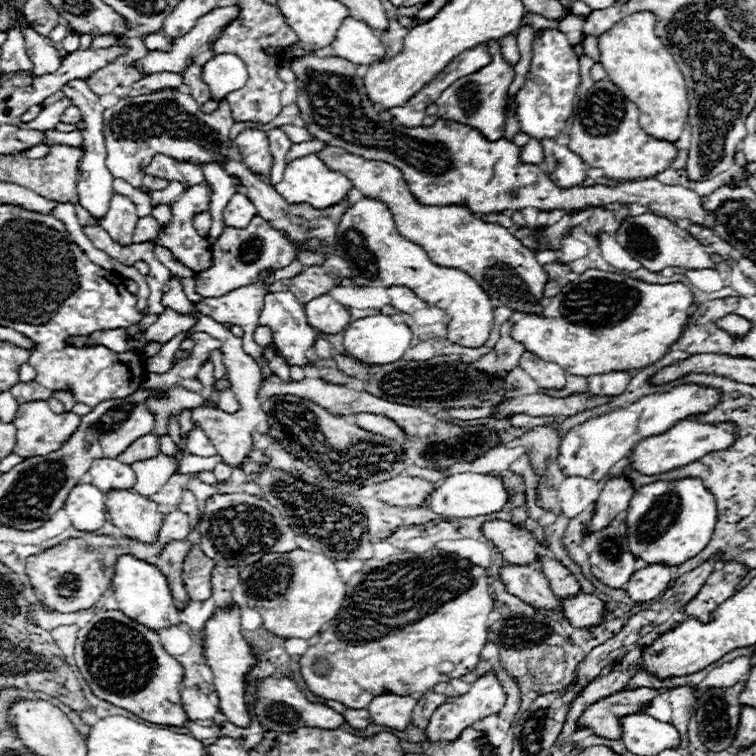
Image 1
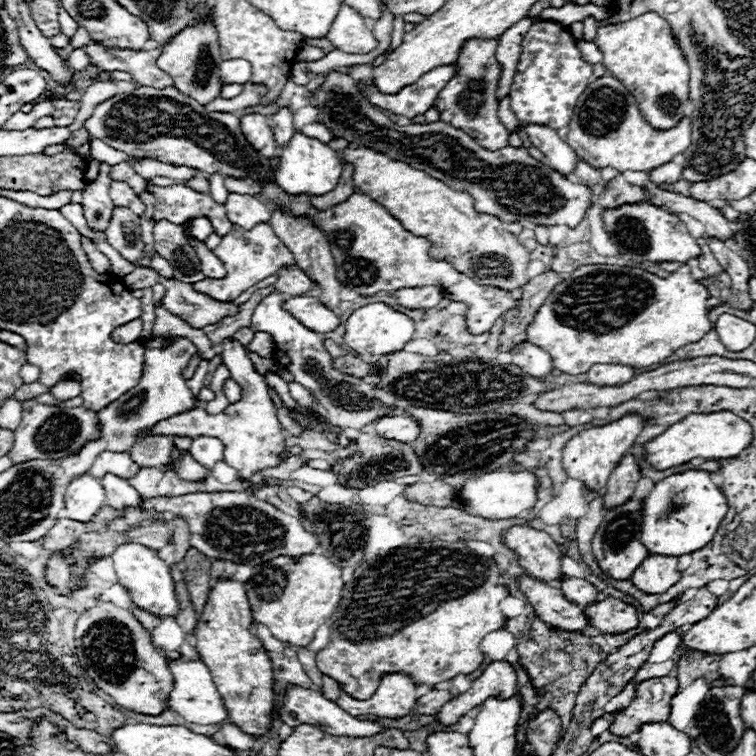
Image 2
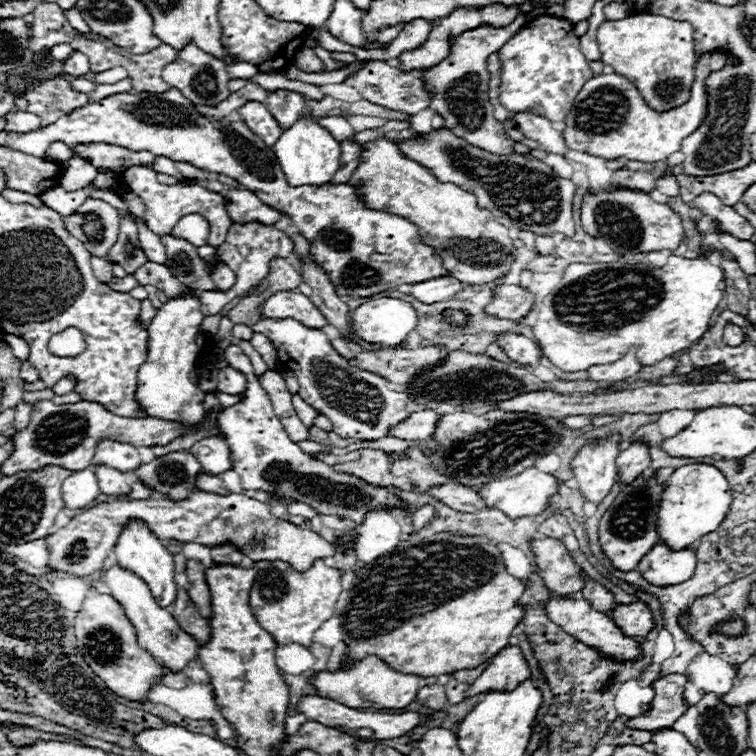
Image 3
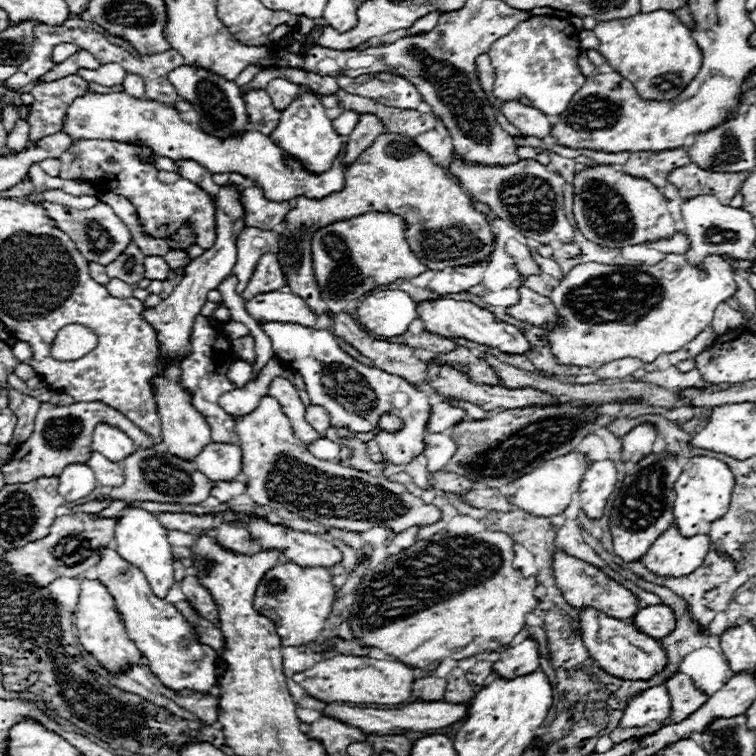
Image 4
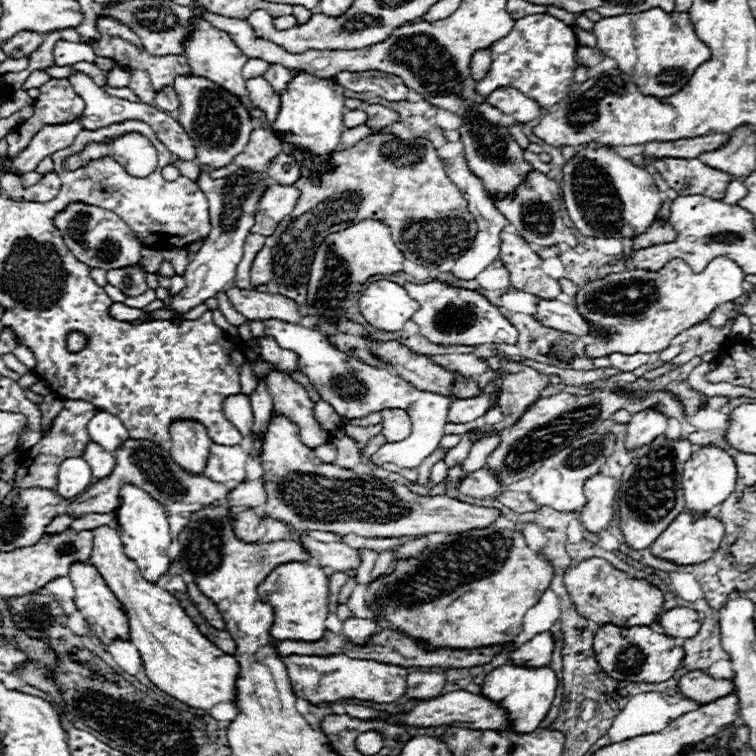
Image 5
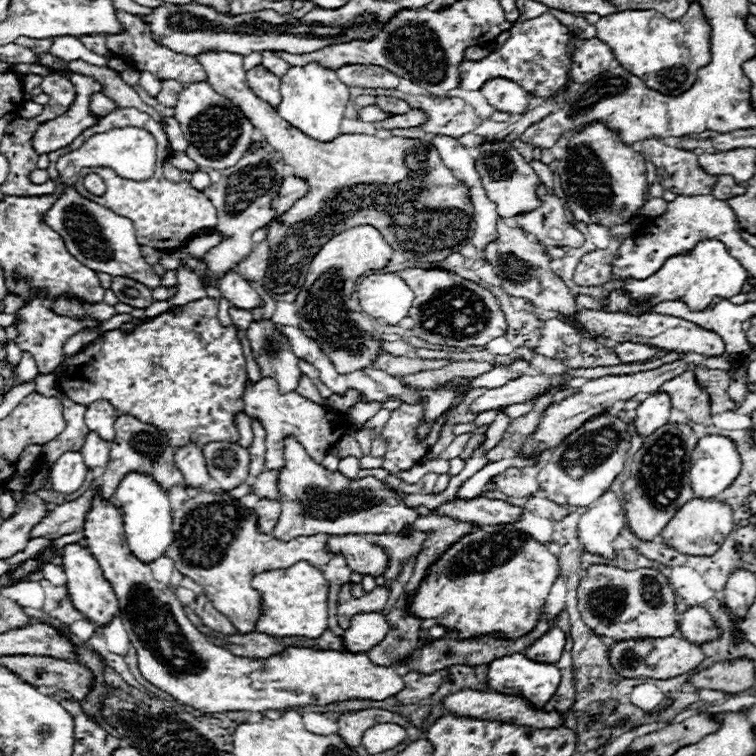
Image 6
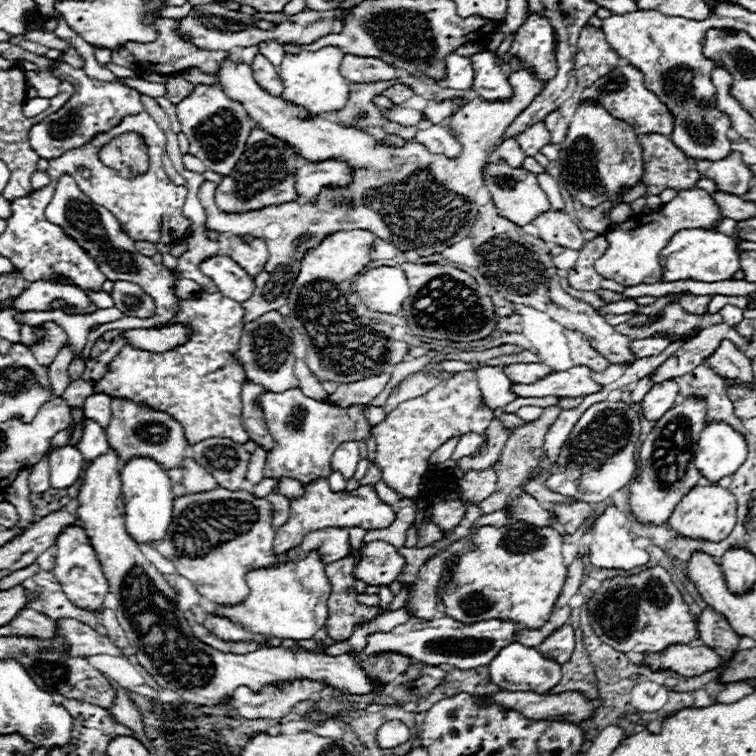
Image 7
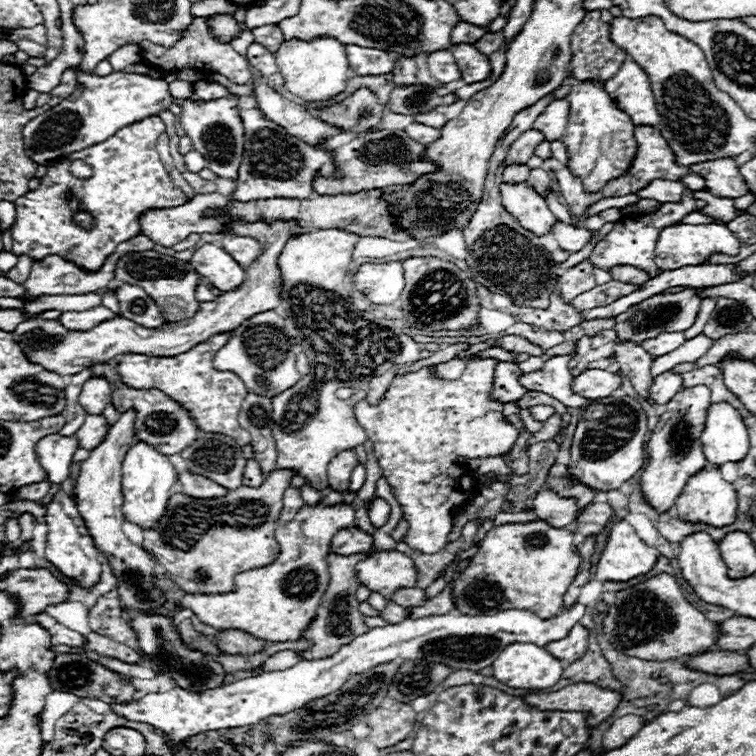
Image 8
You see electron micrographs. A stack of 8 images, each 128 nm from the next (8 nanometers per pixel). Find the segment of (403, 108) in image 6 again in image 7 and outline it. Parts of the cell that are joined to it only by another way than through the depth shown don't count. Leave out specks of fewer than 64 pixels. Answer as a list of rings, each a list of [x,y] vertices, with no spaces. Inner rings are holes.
[[[394,84],[384,92],[384,96],[388,96],[396,104],[404,104],[410,96],[414,96],[414,90],[410,86],[404,86],[404,84]]]

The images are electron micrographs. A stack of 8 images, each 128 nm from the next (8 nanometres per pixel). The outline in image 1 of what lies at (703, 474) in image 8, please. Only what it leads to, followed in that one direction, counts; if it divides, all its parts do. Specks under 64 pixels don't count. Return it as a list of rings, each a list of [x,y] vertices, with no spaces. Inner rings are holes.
[[[648,564],[634,572],[630,578],[630,584],[626,584],[626,592],[632,600],[648,602],[656,596],[660,596],[672,582],[670,566],[666,564]]]

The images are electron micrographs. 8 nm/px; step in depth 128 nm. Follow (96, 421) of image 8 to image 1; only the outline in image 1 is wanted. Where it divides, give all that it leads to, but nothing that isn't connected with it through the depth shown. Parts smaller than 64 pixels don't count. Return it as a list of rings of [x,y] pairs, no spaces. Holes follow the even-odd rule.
[[[110,490],[110,492],[106,492],[106,510],[110,514],[112,524],[116,524],[122,530],[122,534],[134,536],[136,540],[142,540],[142,542],[154,542],[158,536],[158,530],[162,526],[164,516],[156,512],[156,506],[158,506],[156,502],[140,496],[134,490]]]

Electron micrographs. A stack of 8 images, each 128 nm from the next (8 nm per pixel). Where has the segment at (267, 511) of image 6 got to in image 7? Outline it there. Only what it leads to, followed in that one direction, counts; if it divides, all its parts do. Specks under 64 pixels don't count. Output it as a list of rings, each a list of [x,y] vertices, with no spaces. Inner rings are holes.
[[[268,494],[266,498],[274,504],[274,528],[280,528],[290,518],[290,498],[282,494]]]

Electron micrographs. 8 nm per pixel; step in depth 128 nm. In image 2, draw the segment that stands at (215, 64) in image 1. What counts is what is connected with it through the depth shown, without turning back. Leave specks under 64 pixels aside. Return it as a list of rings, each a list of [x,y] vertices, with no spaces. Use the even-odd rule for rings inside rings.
[[[224,60],[220,66],[220,76],[224,84],[244,84],[250,80],[250,62],[246,60]]]

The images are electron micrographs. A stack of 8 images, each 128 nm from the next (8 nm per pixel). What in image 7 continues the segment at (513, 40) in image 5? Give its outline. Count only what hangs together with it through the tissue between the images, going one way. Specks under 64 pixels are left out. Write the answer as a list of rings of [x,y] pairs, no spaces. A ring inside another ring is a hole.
[[[538,14],[530,16],[520,26],[504,62],[498,64],[508,64],[510,58],[518,54],[526,66],[534,66],[538,78],[552,80],[556,76],[556,56],[552,52],[554,34],[556,32],[548,18],[542,18]],[[450,54],[446,56],[446,78],[444,78],[444,86],[446,88],[456,88],[456,90],[468,90],[472,86],[472,64],[468,58],[458,56],[458,54]]]

